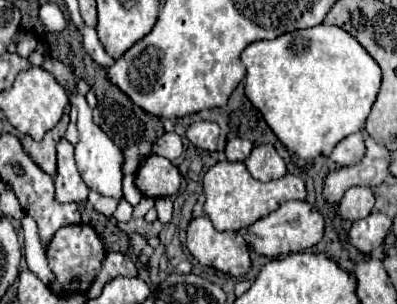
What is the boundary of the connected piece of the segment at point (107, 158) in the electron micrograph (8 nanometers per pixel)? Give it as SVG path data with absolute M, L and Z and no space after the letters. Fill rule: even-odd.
M73 86L71 88L71 96L69 100L73 104L79 106L79 118L77 118L77 130L79 130L79 142L75 144L75 162L77 162L77 168L85 180L85 184L93 190L97 190L99 194L103 196L113 196L113 198L121 198L123 192L121 192L121 178L123 178L123 172L121 172L121 164L123 164L123 152L119 150L119 146L115 146L111 142L111 138L93 122L91 118L91 108L85 100L85 96L79 94L79 88Z

